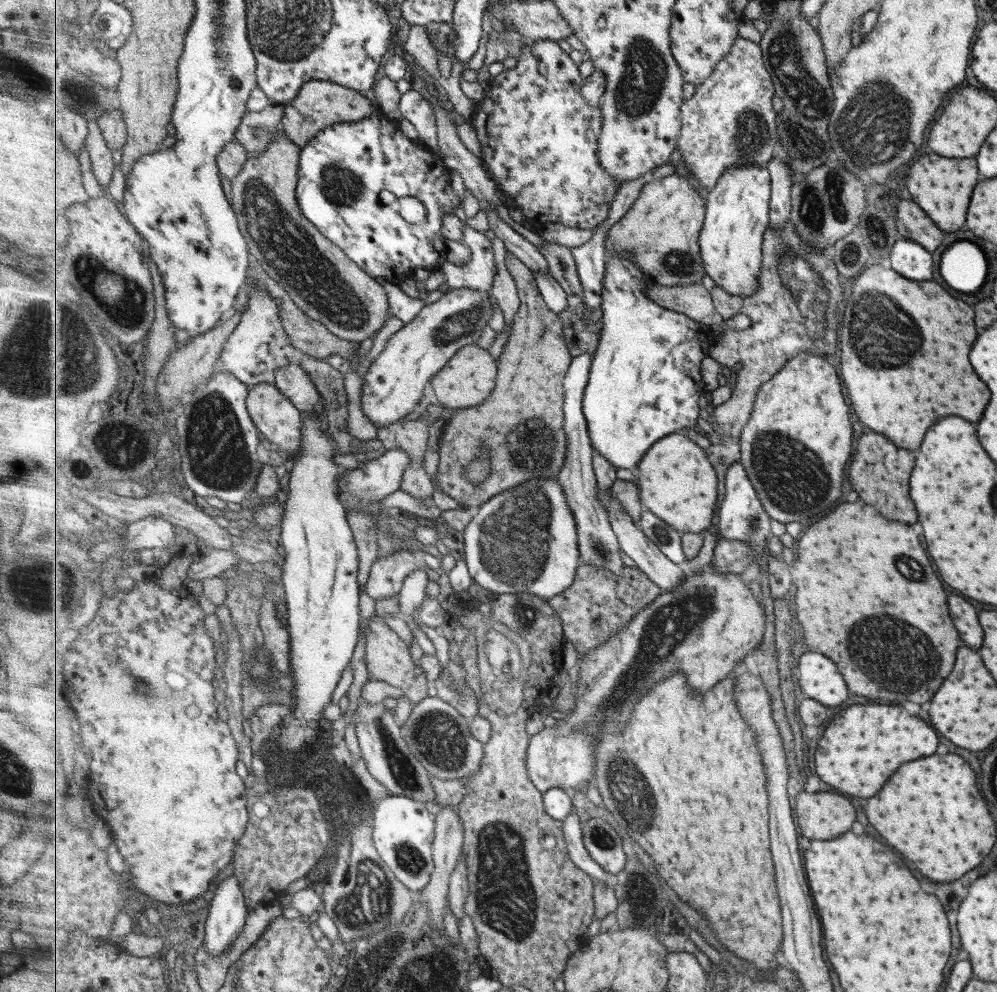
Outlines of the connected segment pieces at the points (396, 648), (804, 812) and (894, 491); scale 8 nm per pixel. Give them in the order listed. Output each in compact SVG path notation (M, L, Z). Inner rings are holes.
M374 614L370 618L369 633L365 634L365 660L370 679L384 681L398 687L411 700L412 705L421 702L429 692L429 682L423 668L413 658L407 644L397 637L397 632L391 630L381 617Z
M801 792L795 812L803 836L811 840L837 838L847 832L855 820L853 806L843 796L829 792Z
M867 432L857 440L857 454L853 454L853 466L849 466L849 480L859 498L863 502L869 502L871 506L877 506L881 516L885 506L885 516L891 516L891 520L913 524L915 510L907 496L907 478L911 474L911 468L913 468L913 454L909 450L897 448L885 436Z

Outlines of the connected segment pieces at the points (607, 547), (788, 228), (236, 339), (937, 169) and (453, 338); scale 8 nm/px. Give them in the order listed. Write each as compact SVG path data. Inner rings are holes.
M585 353L572 357L572 366L564 380L566 401L564 404L564 429L568 435L568 454L558 478L564 486L568 501L574 510L580 536L580 551L583 563L596 564L598 567L611 569L616 575L622 575L625 564L621 558L621 545L606 511L598 499L598 480L594 469L594 448L584 413L584 392L590 379L594 354Z
M789 220L784 227L780 231L769 227L765 232L760 289L755 296L739 297L738 294L731 294L721 285L716 285L711 290L719 319L727 321L737 314L745 314L752 319L747 330L730 328L728 332L717 336L710 353L716 362L729 369L737 362L743 363L742 369L737 374L736 387L732 397L725 404L715 407L710 417L716 421L723 432L721 443L711 445L706 451L706 455L716 467L718 474L718 502L720 501L721 504L726 495L726 474L729 467L742 458L741 432L747 426L747 422L752 420L754 404L756 404L761 387L772 380L799 353L824 355L821 347L825 344L822 336L826 327L824 312L828 292L821 277L811 268L811 264L801 258L801 253L808 252L808 250L800 234L795 230L795 223ZM803 309L807 311L808 318L812 319L813 328L816 330L814 340L813 336L809 336L809 330L805 325Z
M263 287L248 288L249 300L247 309L241 316L241 322L224 345L222 358L216 365L215 372L229 371L239 377L250 387L261 383L275 384L278 368L287 366L298 359L300 352L296 350L279 318L279 303L272 294Z
M925 154L911 164L907 174L907 190L911 200L931 218L931 222L945 230L955 232L965 222L965 210L971 190L977 182L977 168L973 158L941 158L937 154Z
M456 288L446 290L439 299L431 302L423 308L417 315L417 319L409 324L405 324L398 332L393 334L385 349L371 363L370 371L363 378L364 395L361 395L364 411L368 417L374 420L378 427L389 426L397 420L405 418L407 414L413 412L413 408L419 404L423 398L423 390L427 382L432 382L432 378L452 360L454 356L464 346L477 344L485 328L489 326L493 318L493 303L496 303L490 291L475 290L472 288Z

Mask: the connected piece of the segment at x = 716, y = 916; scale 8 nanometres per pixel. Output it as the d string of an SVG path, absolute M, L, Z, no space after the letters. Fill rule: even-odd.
M735 670L709 692L693 692L683 674L659 682L637 702L623 734L601 734L594 748L595 783L610 818L625 826L638 849L653 856L659 874L683 900L695 900L689 904L709 918L725 947L757 969L769 970L779 966L777 950L783 942L783 914L769 838L767 768L757 746L757 734L739 712L735 696L737 673Z

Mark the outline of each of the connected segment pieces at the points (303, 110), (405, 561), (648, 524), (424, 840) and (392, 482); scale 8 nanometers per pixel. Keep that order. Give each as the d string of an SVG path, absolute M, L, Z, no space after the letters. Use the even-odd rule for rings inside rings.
M309 81L300 90L298 97L283 104L284 117L281 127L284 133L301 147L307 146L317 134L331 125L344 122L359 122L371 116L375 110L375 103L365 98L362 92L347 86L341 86L333 81Z
M409 549L397 551L390 557L377 558L364 591L374 600L400 594L405 579L418 568L417 558Z
M645 509L639 526L673 562L679 564L683 560L688 560L682 545L682 533L665 522L665 519Z
M393 795L377 803L372 817L372 837L378 853L396 877L416 895L430 883L436 869L433 848L436 840L436 814L429 804Z
M389 450L381 457L368 463L361 463L357 469L341 471L338 476L339 498L347 510L377 504L377 502L383 501L385 496L401 490L403 476L405 476L410 464L412 464L412 458L405 450Z

